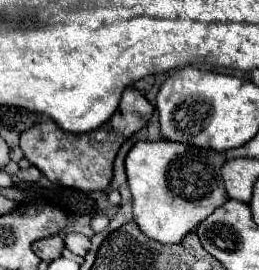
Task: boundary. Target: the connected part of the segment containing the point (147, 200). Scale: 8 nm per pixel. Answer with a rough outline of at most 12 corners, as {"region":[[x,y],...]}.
{"region":[[138,141],[134,221],[174,245],[228,201],[226,153]]}

